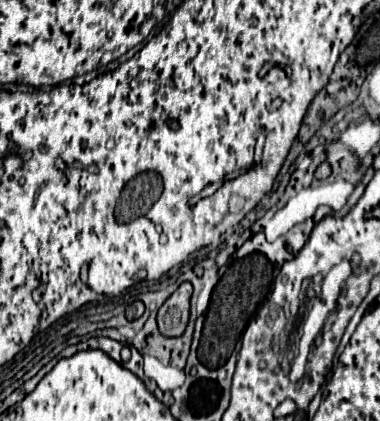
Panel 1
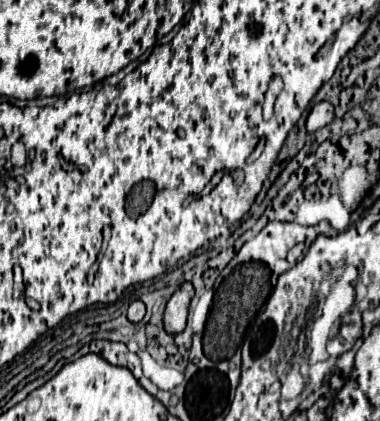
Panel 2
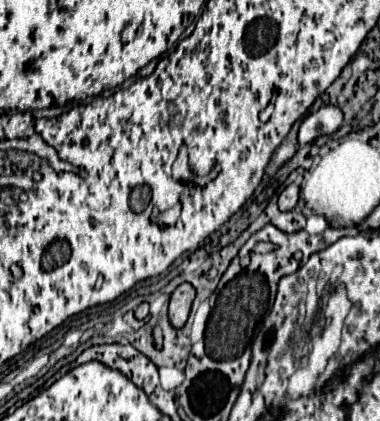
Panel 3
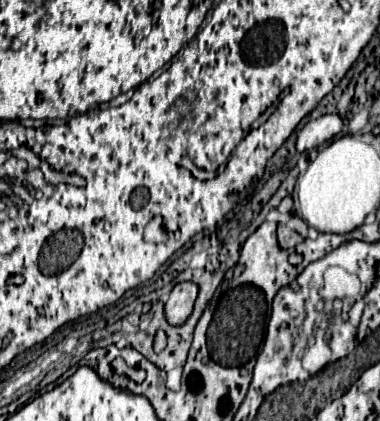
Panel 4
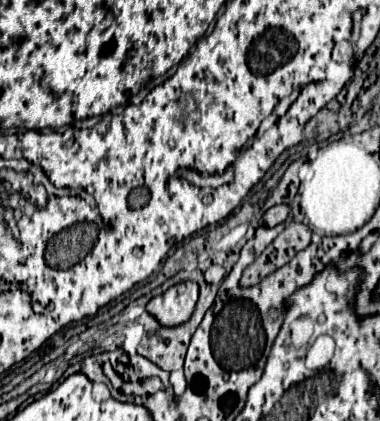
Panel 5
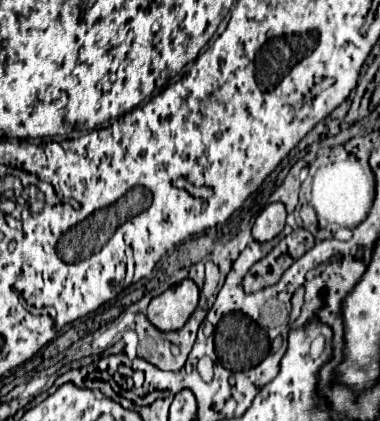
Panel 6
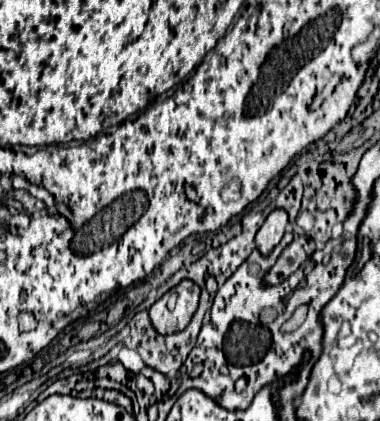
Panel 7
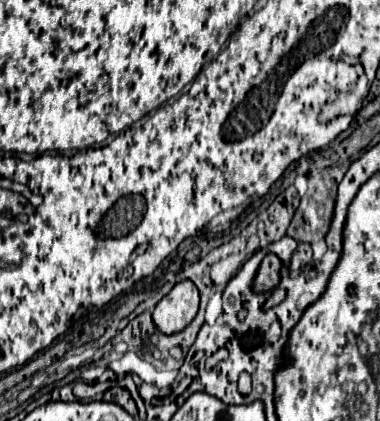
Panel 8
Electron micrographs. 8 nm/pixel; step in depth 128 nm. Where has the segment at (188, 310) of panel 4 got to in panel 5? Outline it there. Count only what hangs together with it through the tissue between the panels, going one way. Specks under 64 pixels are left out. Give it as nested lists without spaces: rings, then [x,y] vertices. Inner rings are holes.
[[[180,282],[164,294],[154,296],[146,310],[160,322],[160,326],[180,326],[190,320],[198,297],[199,286],[196,282]]]

